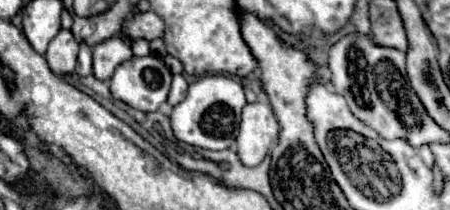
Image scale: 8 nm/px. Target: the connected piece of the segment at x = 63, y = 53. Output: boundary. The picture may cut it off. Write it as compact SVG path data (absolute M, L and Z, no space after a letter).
M61 29L47 47L47 53L45 53L47 65L55 73L71 73L77 63L77 51L79 51L79 45L75 43L71 31Z

